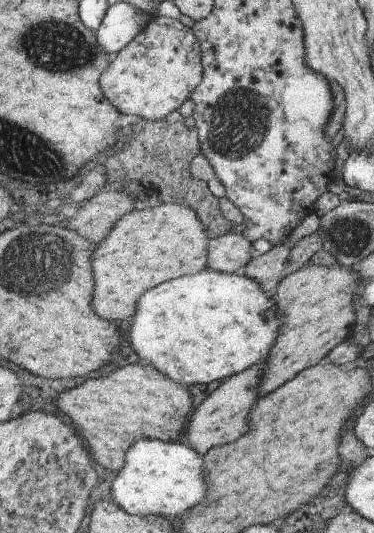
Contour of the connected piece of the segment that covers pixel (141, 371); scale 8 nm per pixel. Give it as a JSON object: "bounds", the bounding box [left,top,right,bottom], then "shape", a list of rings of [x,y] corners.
{"bounds":[57,362,192,473],"shape":[[[147,362],[128,363],[106,376],[98,379],[87,379],[78,387],[73,388],[74,392],[62,394],[57,399],[57,405],[62,414],[66,414],[73,420],[78,434],[92,446],[92,454],[98,463],[108,470],[117,473],[126,466],[126,454],[128,450],[144,438],[158,439],[168,442],[177,442],[180,434],[186,432],[189,426],[188,414],[192,410],[192,398],[190,392],[180,382],[174,382],[166,374],[162,374],[158,368],[147,364]]]}

